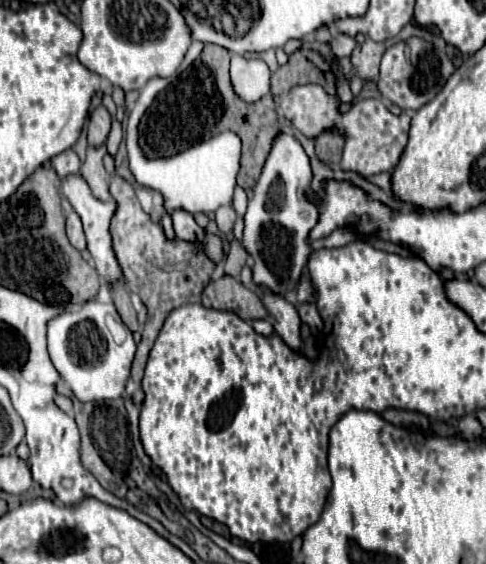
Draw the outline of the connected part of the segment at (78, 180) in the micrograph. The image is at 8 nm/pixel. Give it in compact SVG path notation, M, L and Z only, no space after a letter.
M75 174L75 176L67 176L63 178L63 184L61 184L61 192L69 198L69 202L73 204L75 212L81 216L83 220L83 228L85 228L85 234L87 234L87 250L91 252L91 258L95 260L95 268L97 272L101 274L101 278L107 282L107 284L115 284L115 282L121 282L123 276L121 276L121 266L115 258L115 252L113 252L113 246L111 246L111 234L109 234L109 222L117 210L117 202L115 200L109 200L109 202L101 202L97 200L95 196L91 196L91 190L87 188L85 180L81 174Z

